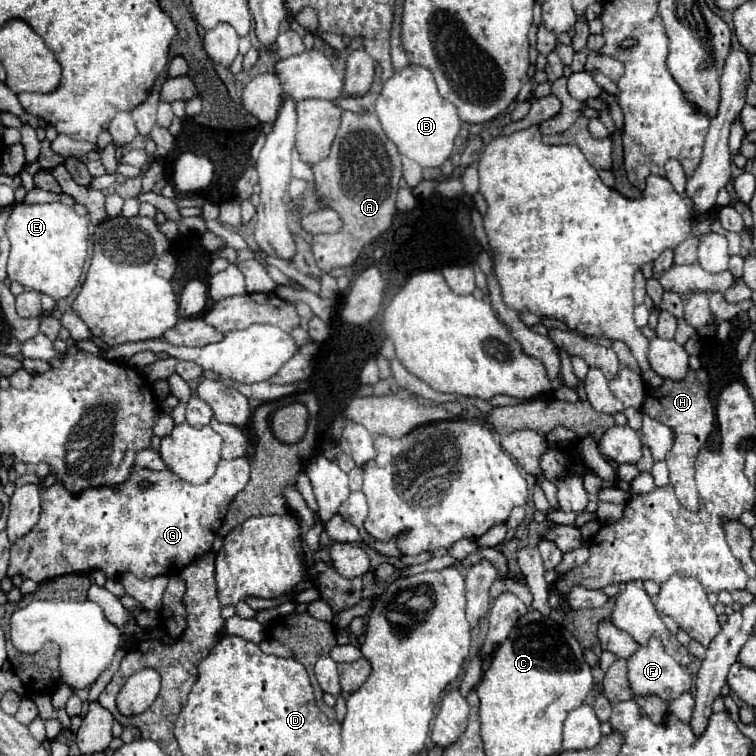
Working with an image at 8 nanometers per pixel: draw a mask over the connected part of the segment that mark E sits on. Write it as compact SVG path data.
M16 203L14 211L6 223L6 235L10 239L10 257L8 257L8 279L20 283L24 289L50 295L54 301L64 299L76 287L88 251L88 219L80 217L72 207L62 203L48 205L28 205Z

